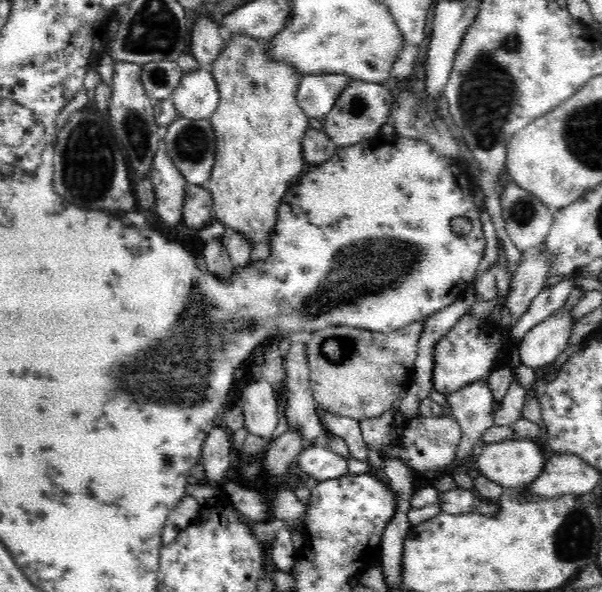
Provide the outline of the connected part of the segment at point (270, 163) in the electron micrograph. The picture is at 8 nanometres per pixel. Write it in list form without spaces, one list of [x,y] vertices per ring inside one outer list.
[[[232,35],[211,65],[210,72],[220,92],[220,103],[209,118],[216,134],[217,146],[211,177],[201,186],[213,197],[212,214],[215,220],[225,228],[240,231],[251,246],[266,245],[270,248],[270,235],[276,225],[280,201],[296,177],[307,168],[302,155],[302,139],[309,129],[309,117],[297,100],[301,75],[286,62],[269,59],[267,49],[264,40]]]

